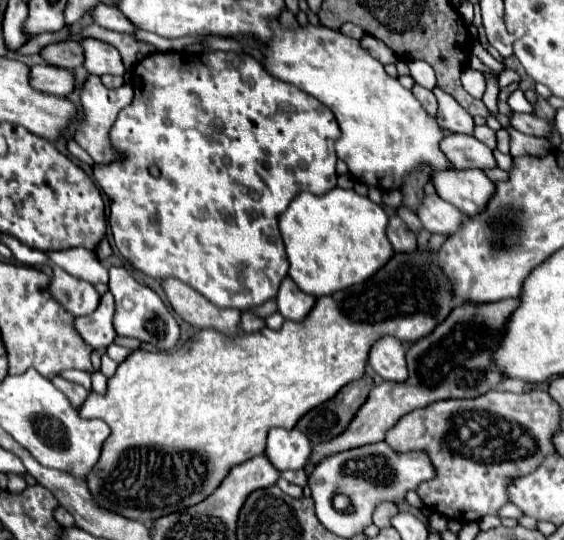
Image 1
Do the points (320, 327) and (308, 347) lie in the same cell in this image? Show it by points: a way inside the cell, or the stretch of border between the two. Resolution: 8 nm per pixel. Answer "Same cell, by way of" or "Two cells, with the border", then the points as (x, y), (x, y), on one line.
Same cell, by way of (309, 336)

